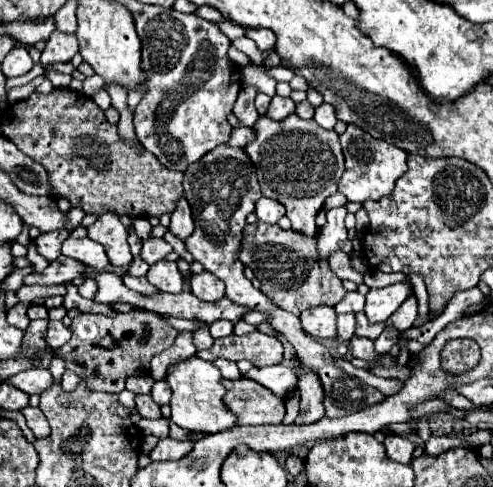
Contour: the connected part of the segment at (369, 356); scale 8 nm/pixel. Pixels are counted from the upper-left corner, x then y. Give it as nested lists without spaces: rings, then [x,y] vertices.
[[[353,337],[353,339],[351,339],[351,353],[353,353],[353,357],[357,357],[357,359],[369,361],[371,367],[377,367],[377,365],[379,365],[379,357],[381,357],[381,355],[375,353],[375,347],[373,347],[373,341],[371,341],[371,339]]]

